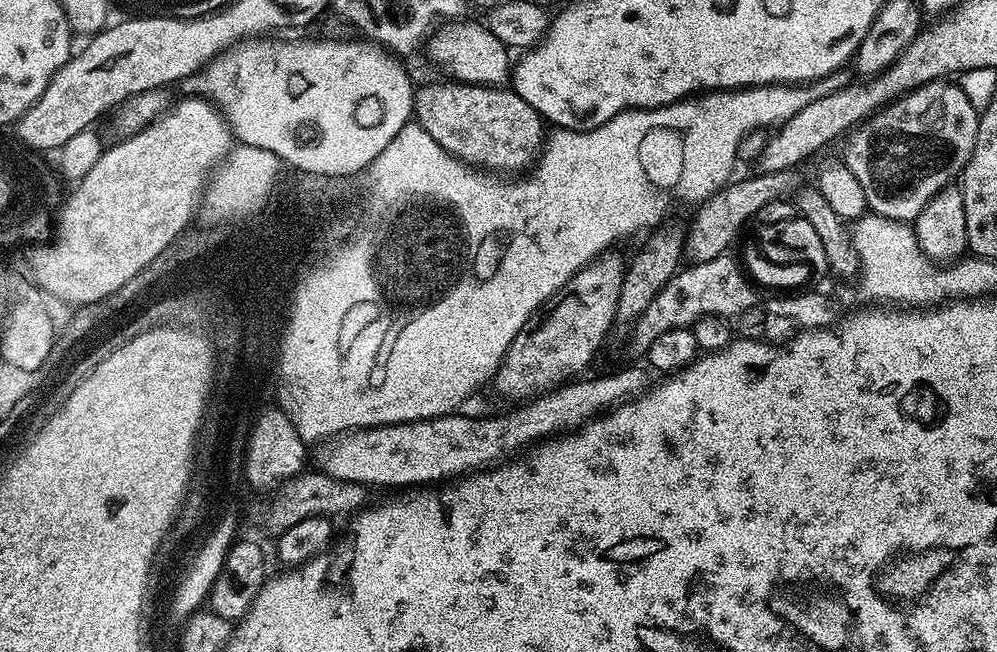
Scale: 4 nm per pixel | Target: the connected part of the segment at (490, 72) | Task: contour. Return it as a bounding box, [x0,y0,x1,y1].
[426,18,514,88]

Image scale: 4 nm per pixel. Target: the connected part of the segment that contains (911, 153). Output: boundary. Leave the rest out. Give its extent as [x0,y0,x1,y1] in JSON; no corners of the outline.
[846,78,980,222]

